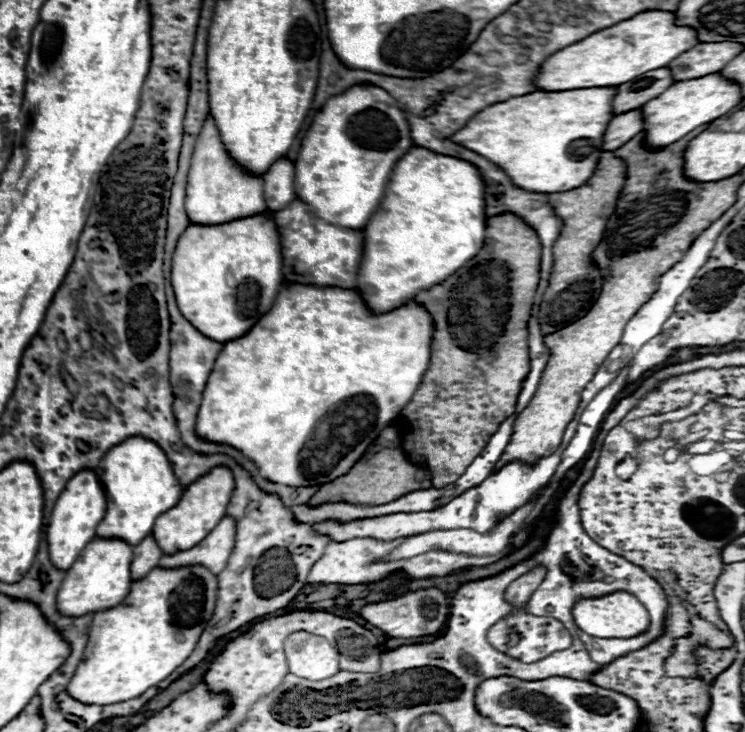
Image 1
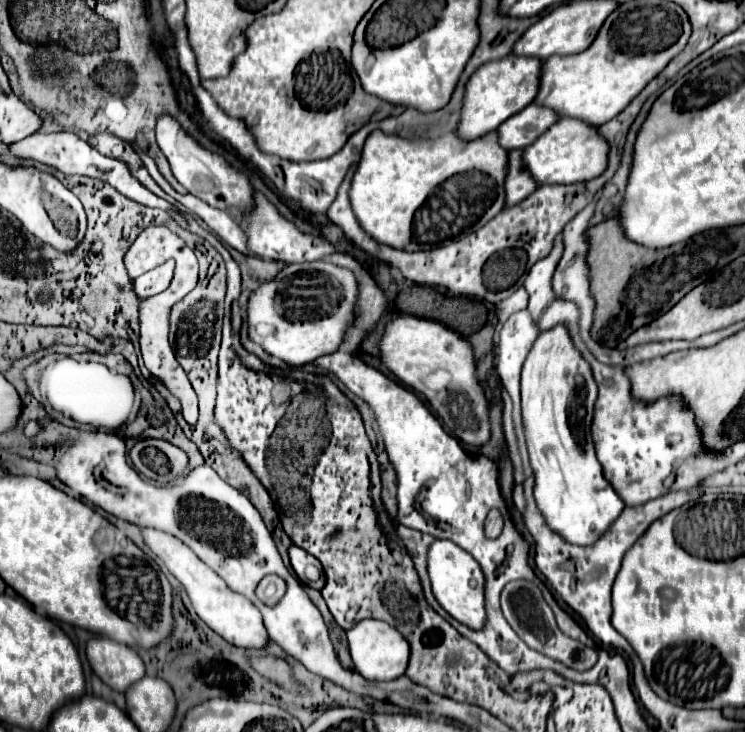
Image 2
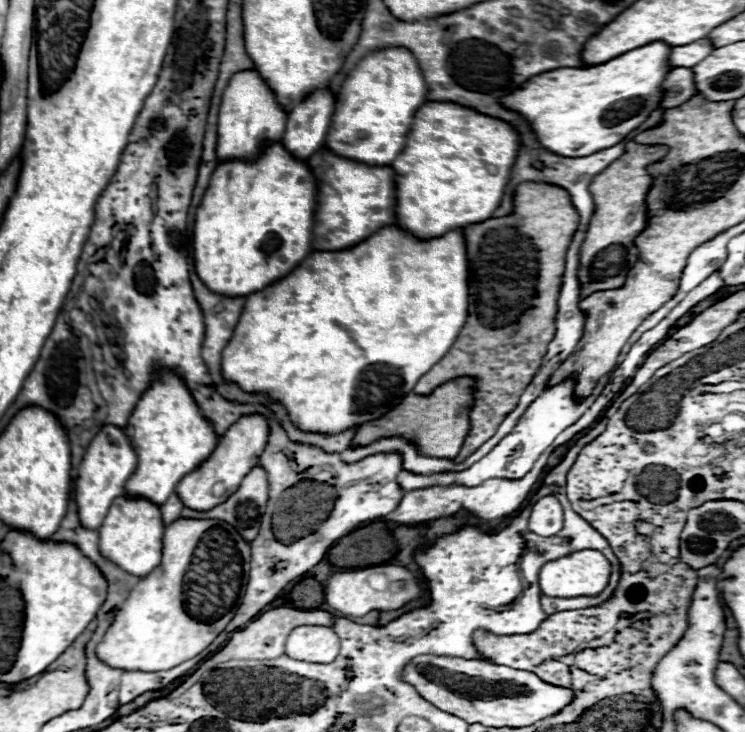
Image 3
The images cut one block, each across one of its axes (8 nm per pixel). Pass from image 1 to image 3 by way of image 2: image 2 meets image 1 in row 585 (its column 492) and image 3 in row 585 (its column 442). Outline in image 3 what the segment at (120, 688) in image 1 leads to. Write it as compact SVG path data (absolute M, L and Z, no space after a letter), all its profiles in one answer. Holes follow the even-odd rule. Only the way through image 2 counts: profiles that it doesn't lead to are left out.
M176 520L166 526L162 540L162 562L160 568L152 570L142 578L128 600L124 600L116 620L104 634L102 642L96 646L96 656L110 668L120 670L140 670L140 672L162 672L170 670L196 654L200 654L232 620L240 598L244 594L250 572L250 544L246 544L240 534L222 520Z

